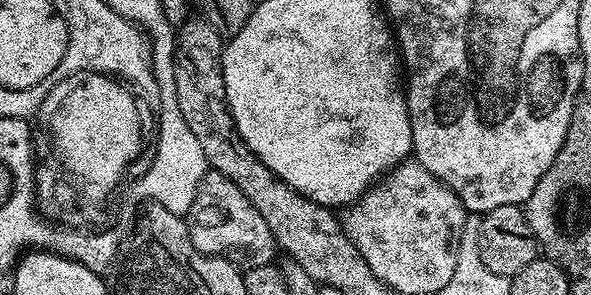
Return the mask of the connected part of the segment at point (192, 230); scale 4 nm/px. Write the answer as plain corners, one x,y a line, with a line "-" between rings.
210,169
202,177
186,222
194,249
204,255
225,259
240,268
241,272
258,269
258,265
266,265
277,258
278,248
270,233
270,225
262,221
262,213
258,213
258,209
246,201
246,193
242,193
242,189
238,189
230,177
217,171

